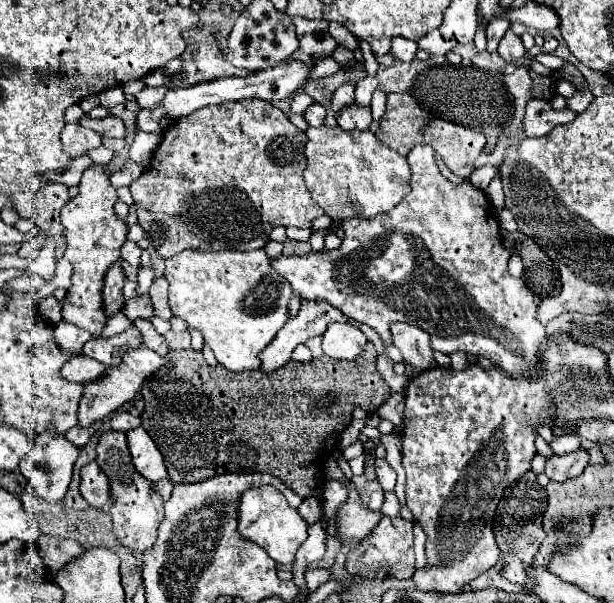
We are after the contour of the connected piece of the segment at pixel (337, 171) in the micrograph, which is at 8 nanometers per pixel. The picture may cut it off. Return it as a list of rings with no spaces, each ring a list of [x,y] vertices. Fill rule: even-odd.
[[[339,126],[327,128],[309,128],[307,132],[307,168],[305,168],[305,182],[313,196],[313,200],[325,210],[325,214],[333,222],[341,222],[345,218],[373,218],[375,214],[383,214],[393,210],[405,194],[409,194],[411,188],[411,168],[403,156],[399,156],[395,150],[385,148],[381,140],[373,132],[345,132]]]

